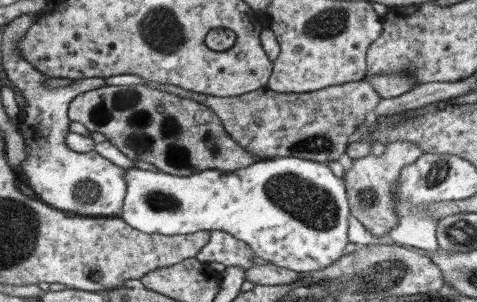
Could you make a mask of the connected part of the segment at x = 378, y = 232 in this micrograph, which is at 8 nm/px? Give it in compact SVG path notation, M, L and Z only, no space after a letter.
M394 140L383 145L385 150L379 157L368 154L353 158L351 169L344 171L344 179L341 179L345 185L345 196L348 198L351 216L361 221L361 224L375 236L387 235L398 222L397 212L406 211L399 207L395 197L399 171L415 159L424 157L421 149L412 142Z

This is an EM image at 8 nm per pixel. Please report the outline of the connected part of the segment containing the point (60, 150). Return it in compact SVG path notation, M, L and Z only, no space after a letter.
M25 13L1 27L2 69L23 98L16 123L26 154L20 170L38 200L51 208L75 212L83 217L117 216L125 195L124 169L97 153L75 152L63 143L70 123L67 116L69 102L79 93L105 85L104 78L79 78L69 86L44 87L44 80L48 78L25 62L17 48L18 42L35 21L34 13Z

